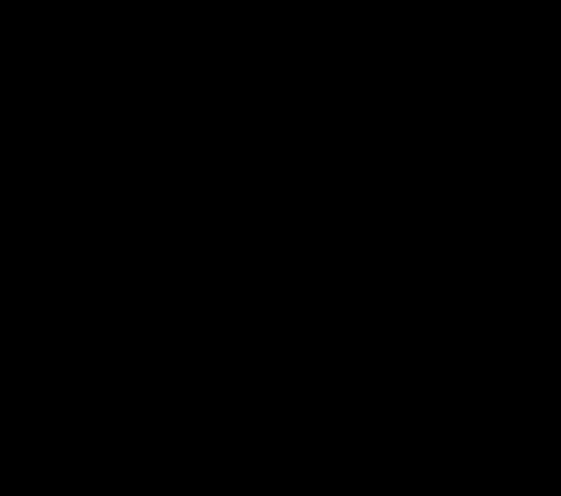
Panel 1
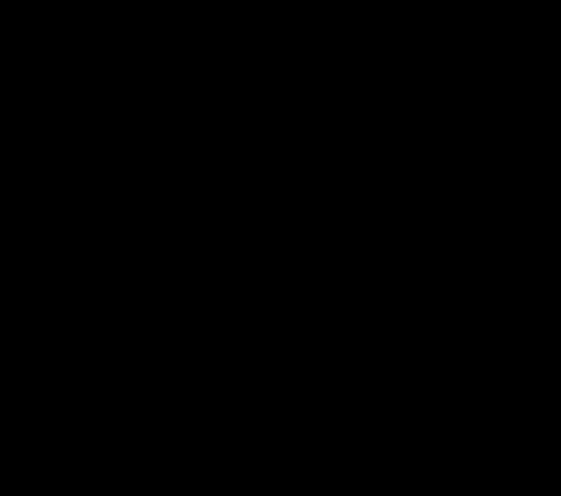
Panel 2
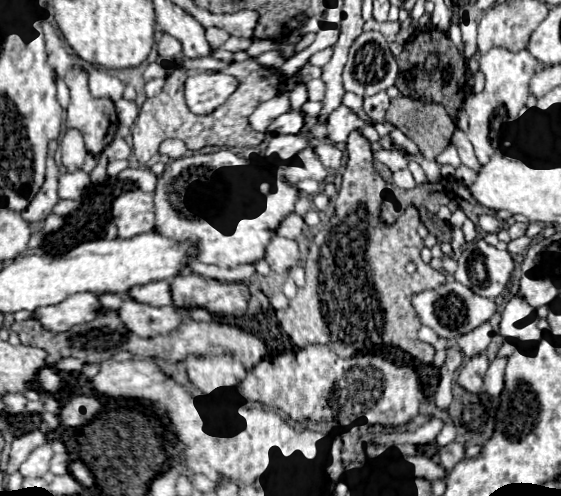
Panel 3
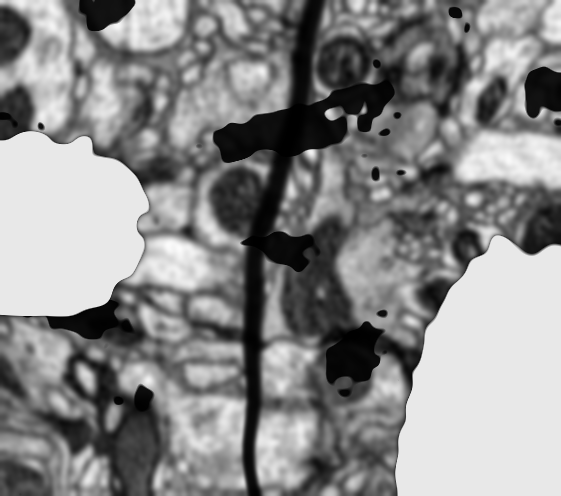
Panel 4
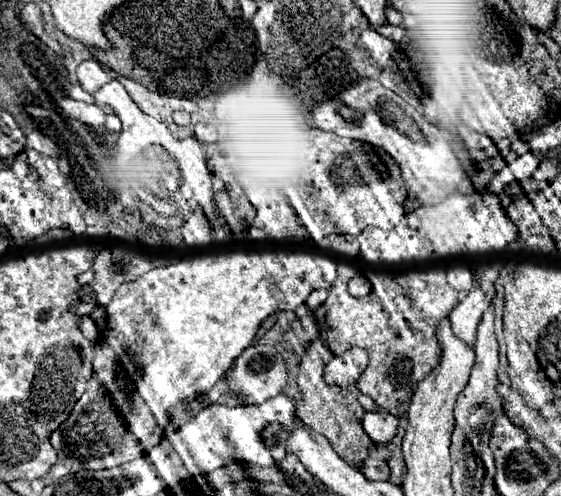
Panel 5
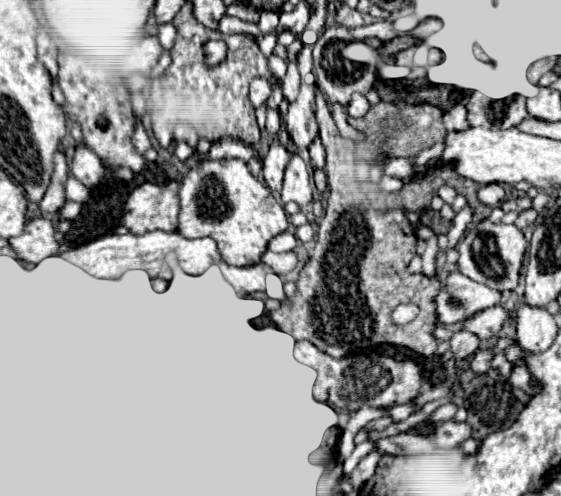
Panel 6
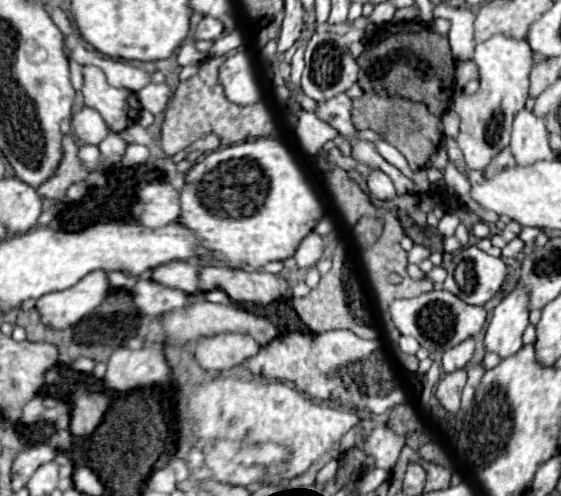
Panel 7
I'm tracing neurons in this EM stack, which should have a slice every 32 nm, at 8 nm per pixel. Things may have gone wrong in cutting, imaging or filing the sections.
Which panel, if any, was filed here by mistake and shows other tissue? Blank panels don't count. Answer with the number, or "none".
5

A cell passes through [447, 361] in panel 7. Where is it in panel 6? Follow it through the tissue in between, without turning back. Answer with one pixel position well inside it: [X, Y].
[486, 324]

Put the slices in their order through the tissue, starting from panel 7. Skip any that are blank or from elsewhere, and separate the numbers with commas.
7, 3, 4, 6

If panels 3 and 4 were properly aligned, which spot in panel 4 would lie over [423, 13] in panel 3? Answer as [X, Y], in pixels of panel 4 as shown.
[410, 4]

